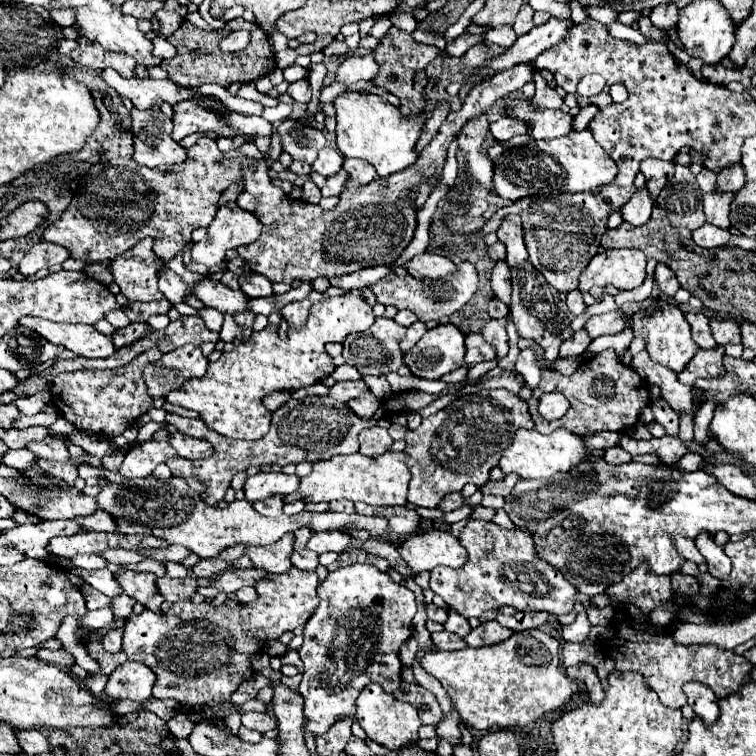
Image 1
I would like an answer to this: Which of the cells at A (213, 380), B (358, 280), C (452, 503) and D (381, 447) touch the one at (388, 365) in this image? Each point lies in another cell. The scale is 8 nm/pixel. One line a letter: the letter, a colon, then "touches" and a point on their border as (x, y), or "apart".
A: touches (359, 331)
B: apart
C: apart
D: apart

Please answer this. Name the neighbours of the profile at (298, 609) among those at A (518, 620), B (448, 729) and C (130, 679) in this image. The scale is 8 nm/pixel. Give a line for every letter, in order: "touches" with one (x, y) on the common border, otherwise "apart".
A: apart
B: apart
C: touches (145, 666)

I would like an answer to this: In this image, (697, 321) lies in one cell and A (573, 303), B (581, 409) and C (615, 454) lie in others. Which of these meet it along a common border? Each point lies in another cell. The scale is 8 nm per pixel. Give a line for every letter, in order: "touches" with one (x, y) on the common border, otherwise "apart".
A: apart
B: apart
C: apart

